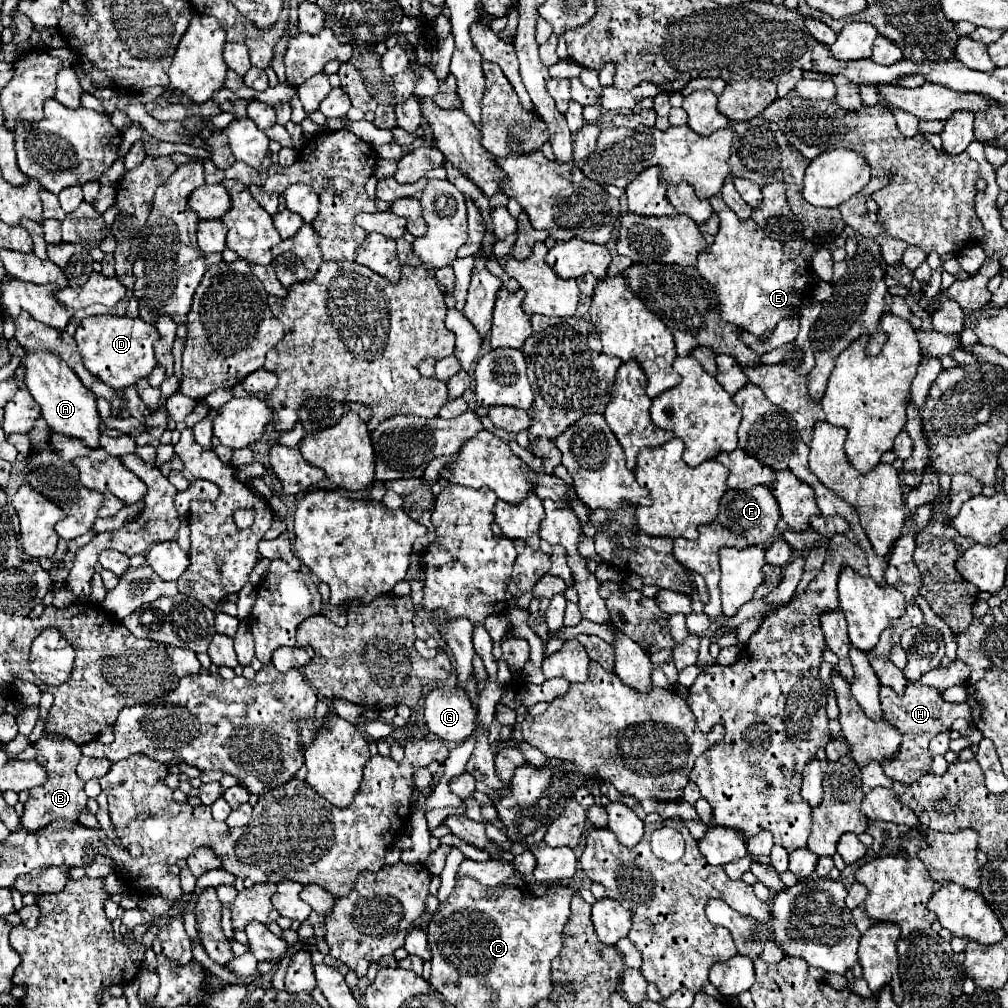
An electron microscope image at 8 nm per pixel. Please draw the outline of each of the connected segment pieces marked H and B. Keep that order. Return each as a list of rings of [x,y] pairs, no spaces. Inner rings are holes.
[[[907,685],[903,695],[893,693],[893,689],[885,689],[881,687],[881,705],[885,711],[885,721],[893,727],[897,727],[897,731],[903,735],[903,743],[901,749],[897,753],[897,757],[893,761],[887,761],[883,765],[885,775],[891,781],[901,781],[903,785],[911,785],[915,783],[921,775],[931,771],[931,753],[929,753],[929,741],[939,735],[949,731],[947,725],[953,723],[947,717],[941,717],[941,707],[943,707],[943,699],[939,695],[939,691],[935,687],[925,687],[925,685]]]
[[[43,735],[39,741],[33,743],[33,747],[37,749],[35,761],[45,769],[47,781],[43,785],[31,789],[31,797],[25,803],[25,813],[23,813],[21,825],[25,829],[33,831],[33,829],[49,825],[49,821],[55,821],[55,819],[77,821],[77,813],[87,803],[87,795],[83,791],[85,781],[79,779],[75,773],[79,757],[81,757],[81,749],[69,737],[49,737],[49,735]]]

